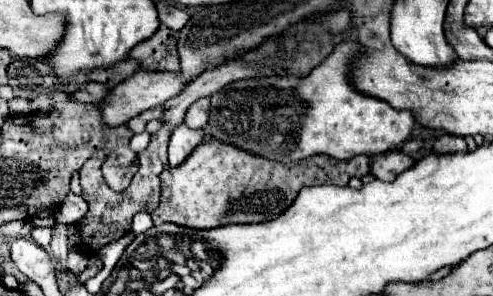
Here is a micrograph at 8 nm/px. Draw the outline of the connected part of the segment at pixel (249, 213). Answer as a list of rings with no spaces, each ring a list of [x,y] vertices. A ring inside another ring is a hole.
[[[206,139],[184,165],[162,171],[160,205],[152,213],[154,225],[176,223],[190,229],[214,229],[230,223],[260,223],[284,213],[298,191],[306,185],[348,185],[352,177],[370,173],[370,159],[358,155],[350,161],[336,161],[326,155],[316,155],[298,161],[294,167],[272,163],[262,157],[248,155],[232,145],[212,143]]]

